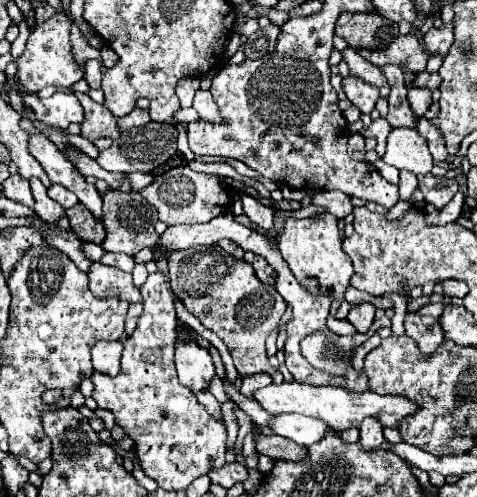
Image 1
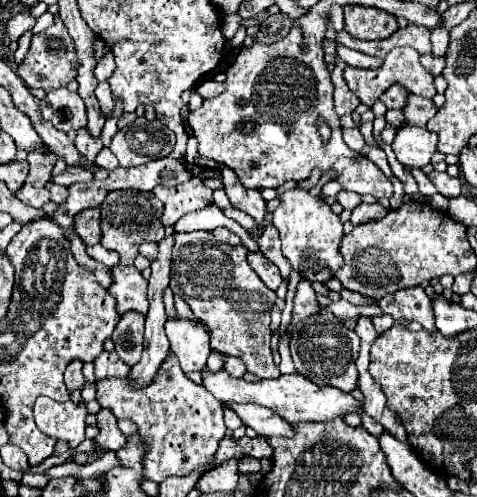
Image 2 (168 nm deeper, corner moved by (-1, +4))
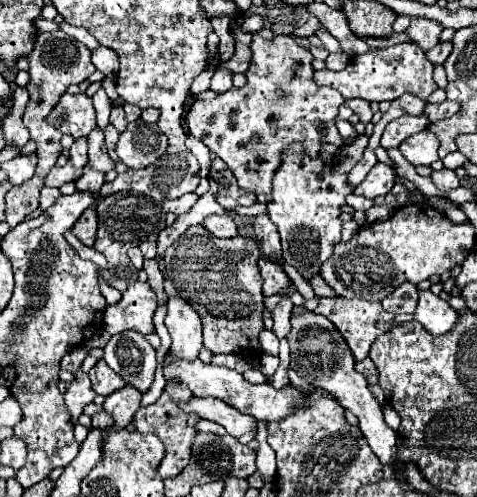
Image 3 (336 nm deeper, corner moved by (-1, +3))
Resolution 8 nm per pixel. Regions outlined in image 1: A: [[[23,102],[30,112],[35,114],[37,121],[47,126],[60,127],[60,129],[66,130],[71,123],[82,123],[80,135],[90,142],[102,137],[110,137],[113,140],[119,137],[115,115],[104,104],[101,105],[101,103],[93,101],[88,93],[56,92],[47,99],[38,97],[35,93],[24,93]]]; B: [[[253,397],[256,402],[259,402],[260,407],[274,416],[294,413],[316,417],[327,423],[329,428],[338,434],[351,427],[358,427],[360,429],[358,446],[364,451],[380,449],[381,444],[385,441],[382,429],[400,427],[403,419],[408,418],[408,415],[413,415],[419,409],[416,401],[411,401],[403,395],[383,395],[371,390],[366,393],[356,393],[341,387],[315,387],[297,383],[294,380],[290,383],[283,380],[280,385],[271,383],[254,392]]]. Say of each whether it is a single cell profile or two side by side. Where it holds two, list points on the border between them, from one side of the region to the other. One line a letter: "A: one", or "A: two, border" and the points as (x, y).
A: two, border (75, 94), (83, 111), (82, 122)
B: two, border (358, 427), (367, 417), (371, 417), (383, 428)

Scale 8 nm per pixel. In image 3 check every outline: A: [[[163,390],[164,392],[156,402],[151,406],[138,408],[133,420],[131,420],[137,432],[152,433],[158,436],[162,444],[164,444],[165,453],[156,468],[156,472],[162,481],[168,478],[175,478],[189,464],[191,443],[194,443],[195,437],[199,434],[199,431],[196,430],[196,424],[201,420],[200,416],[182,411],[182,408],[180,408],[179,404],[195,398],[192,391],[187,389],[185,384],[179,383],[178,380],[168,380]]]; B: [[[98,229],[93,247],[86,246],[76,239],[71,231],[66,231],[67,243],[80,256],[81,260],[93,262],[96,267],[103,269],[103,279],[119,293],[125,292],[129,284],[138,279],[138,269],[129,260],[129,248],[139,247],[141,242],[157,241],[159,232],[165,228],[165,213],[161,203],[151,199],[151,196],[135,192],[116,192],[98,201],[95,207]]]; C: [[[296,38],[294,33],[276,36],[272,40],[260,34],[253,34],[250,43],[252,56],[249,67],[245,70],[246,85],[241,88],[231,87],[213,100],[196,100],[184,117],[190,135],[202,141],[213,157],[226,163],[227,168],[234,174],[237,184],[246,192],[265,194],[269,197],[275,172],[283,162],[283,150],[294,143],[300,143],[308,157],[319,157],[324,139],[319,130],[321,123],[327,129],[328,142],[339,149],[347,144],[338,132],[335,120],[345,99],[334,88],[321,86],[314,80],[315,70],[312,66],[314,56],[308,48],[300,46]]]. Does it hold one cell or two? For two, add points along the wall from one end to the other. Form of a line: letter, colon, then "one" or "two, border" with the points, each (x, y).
A: one
B: two, border (92, 247), (95, 247), (105, 258), (106, 264), (103, 269)
C: one

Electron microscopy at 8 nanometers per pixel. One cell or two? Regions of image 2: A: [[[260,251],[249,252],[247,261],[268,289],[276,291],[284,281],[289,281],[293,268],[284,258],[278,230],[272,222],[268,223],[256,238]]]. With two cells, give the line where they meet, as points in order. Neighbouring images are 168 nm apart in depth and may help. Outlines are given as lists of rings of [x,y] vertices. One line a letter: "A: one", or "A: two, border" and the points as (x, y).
A: two, border (259, 252), (278, 269), (282, 280)

